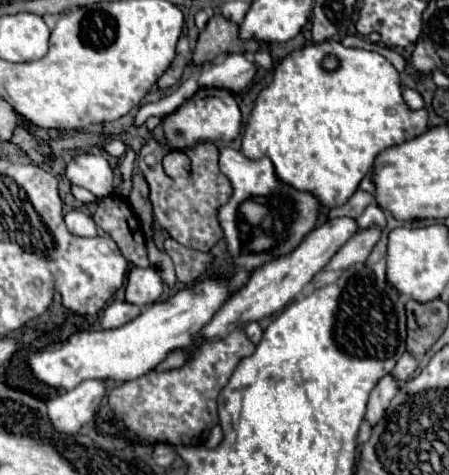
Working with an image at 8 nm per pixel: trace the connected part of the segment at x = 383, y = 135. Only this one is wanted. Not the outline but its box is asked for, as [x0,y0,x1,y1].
[241,40,427,208]

